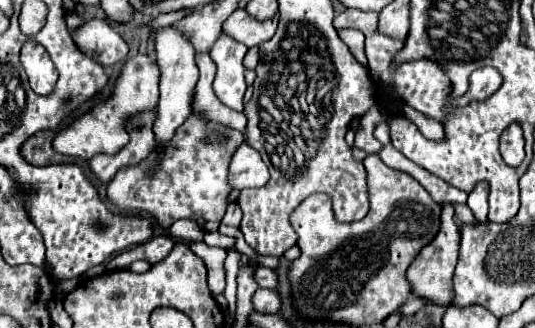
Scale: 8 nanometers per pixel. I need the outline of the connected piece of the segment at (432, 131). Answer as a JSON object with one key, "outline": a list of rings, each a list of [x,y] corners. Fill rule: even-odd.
{"outline":[[[403,105],[401,108],[402,114],[412,121],[419,128],[424,137],[433,141],[442,141],[444,139],[444,130],[439,122],[425,118],[425,115]]]}

